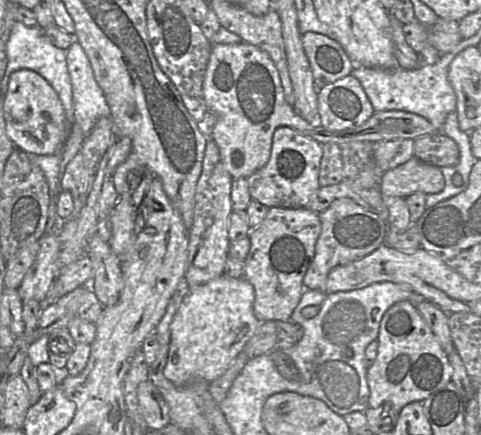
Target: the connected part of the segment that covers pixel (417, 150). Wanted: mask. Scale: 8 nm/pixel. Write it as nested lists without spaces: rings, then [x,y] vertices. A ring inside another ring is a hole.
[[[435,132],[414,140],[413,156],[427,164],[448,167],[458,163],[459,149],[444,133]]]

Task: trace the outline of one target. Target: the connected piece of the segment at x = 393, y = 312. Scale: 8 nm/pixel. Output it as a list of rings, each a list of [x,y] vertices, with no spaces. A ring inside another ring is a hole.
[[[403,300],[392,305],[383,315],[378,334],[378,354],[367,371],[370,389],[369,407],[390,403],[396,410],[405,405],[423,402],[451,381],[453,369],[448,353],[442,348],[417,306]]]

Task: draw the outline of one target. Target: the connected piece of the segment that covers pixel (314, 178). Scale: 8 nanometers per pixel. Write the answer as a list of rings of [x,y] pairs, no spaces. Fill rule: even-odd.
[[[278,127],[268,163],[247,178],[251,198],[268,208],[307,208],[320,188],[322,144],[290,127]]]

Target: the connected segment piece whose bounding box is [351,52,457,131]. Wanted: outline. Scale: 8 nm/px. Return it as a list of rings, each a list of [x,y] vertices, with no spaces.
[[[447,53],[433,65],[406,70],[400,67],[393,69],[373,69],[355,67],[351,75],[359,80],[375,112],[405,111],[417,114],[428,120],[438,131],[449,113],[456,109],[456,95],[448,80],[448,69],[455,53]]]

